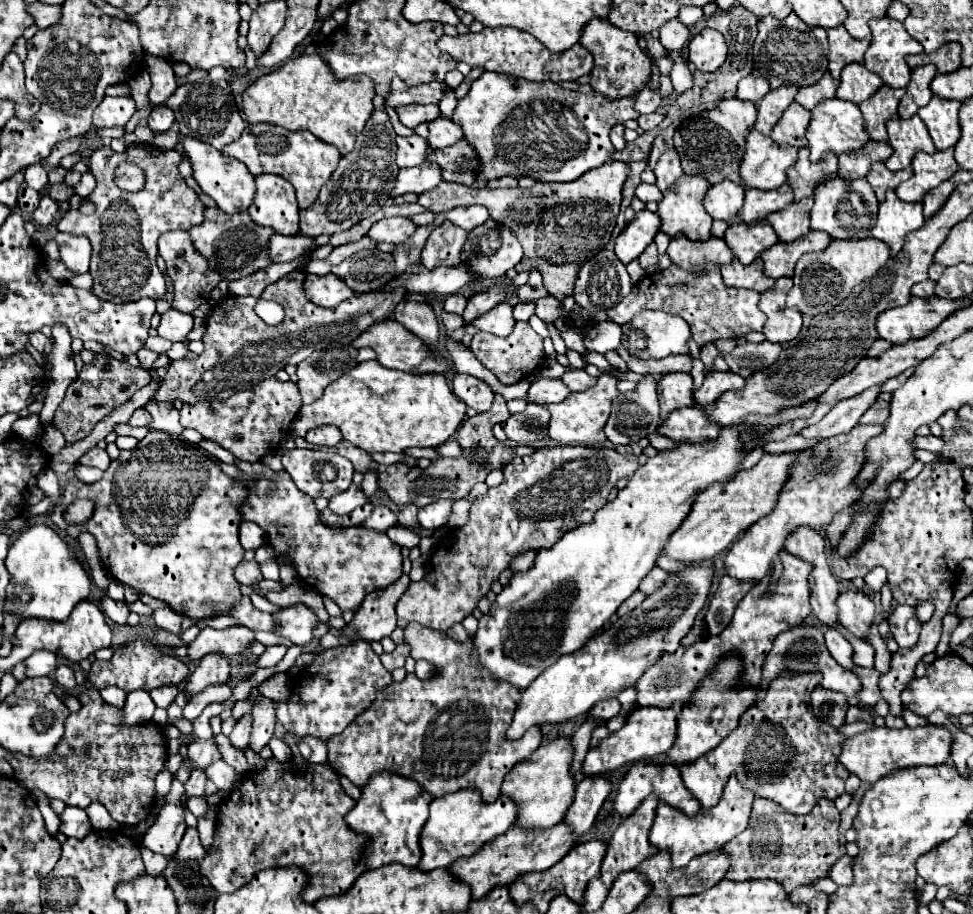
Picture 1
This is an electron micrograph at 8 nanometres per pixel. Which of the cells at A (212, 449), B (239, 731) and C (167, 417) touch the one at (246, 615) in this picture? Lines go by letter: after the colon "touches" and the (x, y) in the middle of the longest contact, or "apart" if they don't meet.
A: touches (207, 453)
B: apart
C: touches (160, 431)

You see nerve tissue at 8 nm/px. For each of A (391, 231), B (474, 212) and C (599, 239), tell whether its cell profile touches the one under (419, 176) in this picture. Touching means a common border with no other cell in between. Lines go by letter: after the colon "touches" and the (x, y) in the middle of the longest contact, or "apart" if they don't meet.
A: apart
B: apart
C: touches (429, 189)

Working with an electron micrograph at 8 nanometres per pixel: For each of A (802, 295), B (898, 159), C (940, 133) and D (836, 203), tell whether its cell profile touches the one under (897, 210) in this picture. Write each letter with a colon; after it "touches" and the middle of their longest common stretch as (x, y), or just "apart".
A: touches (883, 241)
B: apart
C: apart
D: touches (876, 219)

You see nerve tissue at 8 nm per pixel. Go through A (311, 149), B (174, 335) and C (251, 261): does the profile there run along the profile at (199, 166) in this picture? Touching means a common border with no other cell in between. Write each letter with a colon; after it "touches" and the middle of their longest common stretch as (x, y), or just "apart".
A: touches (238, 161)
B: apart
C: touches (232, 214)

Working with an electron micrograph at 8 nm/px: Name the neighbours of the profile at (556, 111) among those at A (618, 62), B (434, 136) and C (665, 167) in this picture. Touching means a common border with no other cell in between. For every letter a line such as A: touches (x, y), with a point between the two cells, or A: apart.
A: touches (611, 99)
B: touches (460, 127)
C: apart

